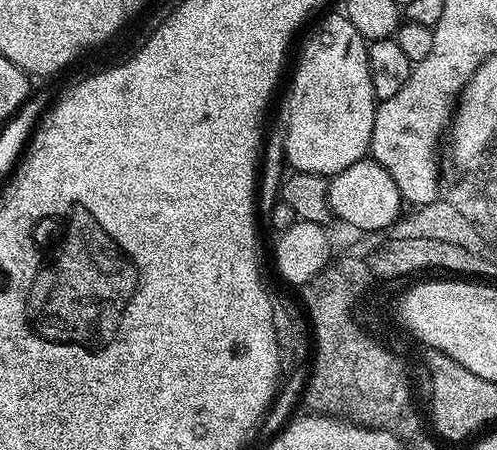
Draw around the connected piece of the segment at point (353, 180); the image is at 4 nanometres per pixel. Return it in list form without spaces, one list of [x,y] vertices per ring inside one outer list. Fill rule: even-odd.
[[[363,159],[352,163],[344,171],[329,178],[328,203],[330,212],[335,218],[347,221],[354,229],[363,229],[363,234],[374,234],[389,230],[399,220],[404,209],[404,202],[396,183],[380,162]],[[399,212],[399,213],[398,213]]]

